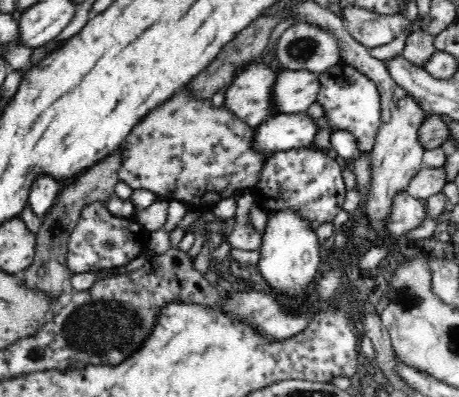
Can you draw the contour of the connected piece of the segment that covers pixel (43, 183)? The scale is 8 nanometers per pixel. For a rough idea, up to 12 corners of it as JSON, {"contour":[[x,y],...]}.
{"contour":[[45,171],[31,180],[28,202],[35,215],[55,203],[63,182]]}

